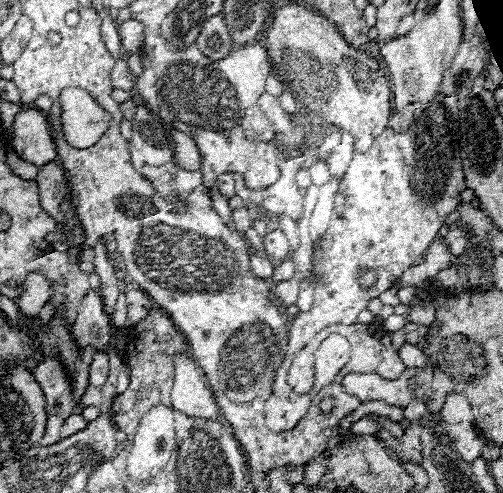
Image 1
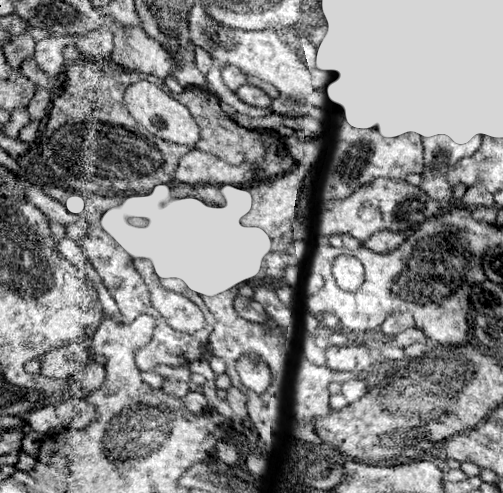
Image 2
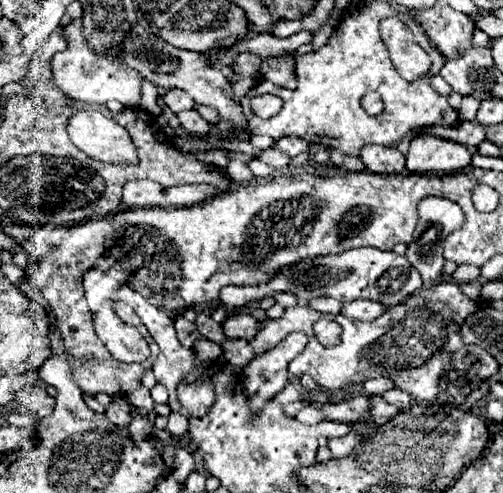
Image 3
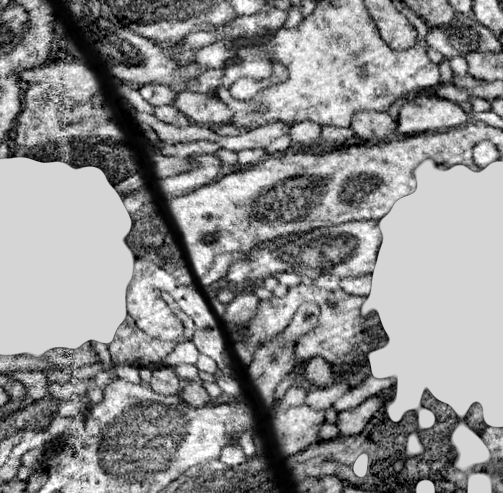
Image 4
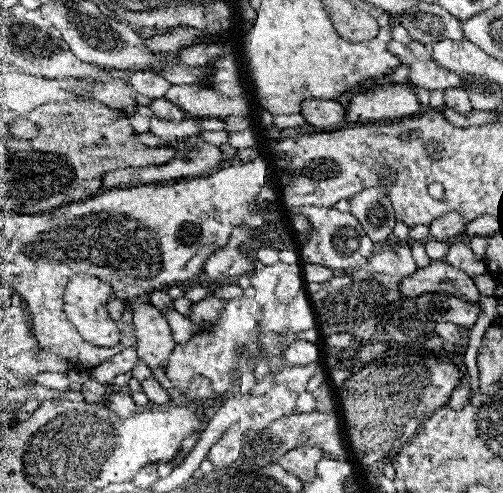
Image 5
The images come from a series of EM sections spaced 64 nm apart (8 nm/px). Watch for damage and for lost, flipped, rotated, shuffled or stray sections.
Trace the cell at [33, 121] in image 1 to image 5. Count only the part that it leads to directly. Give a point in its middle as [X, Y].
[386, 103]

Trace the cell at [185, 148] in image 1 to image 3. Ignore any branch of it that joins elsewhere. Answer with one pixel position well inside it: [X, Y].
[364, 310]

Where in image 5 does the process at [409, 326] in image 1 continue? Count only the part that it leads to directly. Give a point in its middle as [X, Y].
[94, 392]

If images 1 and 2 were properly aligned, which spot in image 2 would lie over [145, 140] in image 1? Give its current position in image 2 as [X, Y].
[409, 198]

